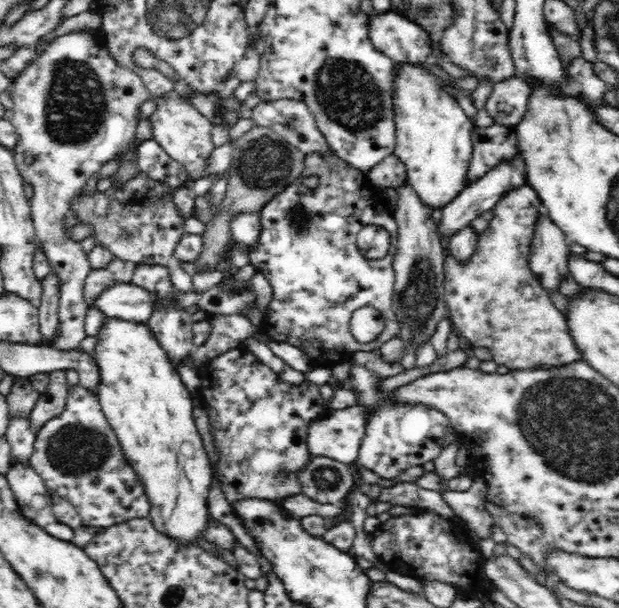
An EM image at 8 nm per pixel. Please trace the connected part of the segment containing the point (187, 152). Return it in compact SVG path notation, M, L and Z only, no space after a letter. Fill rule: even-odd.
M166 96L161 97L161 105L157 105L150 119L153 125L153 137L175 161L184 165L190 179L207 178L212 171L209 156L215 147L211 140L211 129L214 127L211 120L191 103Z

